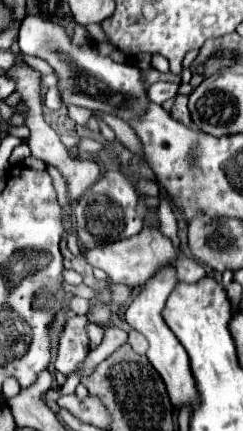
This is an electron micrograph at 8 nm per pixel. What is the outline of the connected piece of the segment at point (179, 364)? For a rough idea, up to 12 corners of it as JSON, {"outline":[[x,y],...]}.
{"outline":[[160,267],[126,309],[174,407],[198,401],[188,355],[162,319],[178,285]]}

